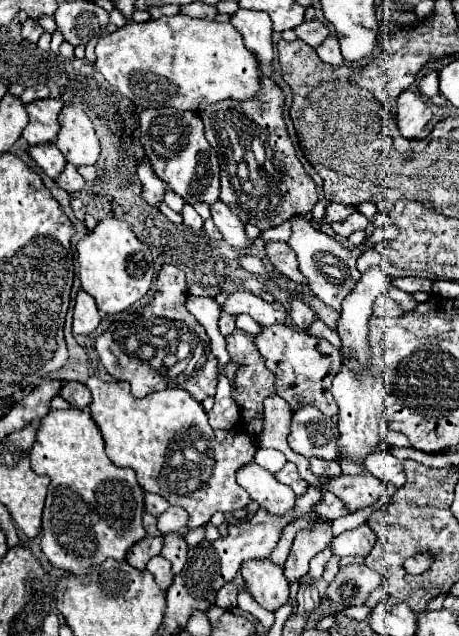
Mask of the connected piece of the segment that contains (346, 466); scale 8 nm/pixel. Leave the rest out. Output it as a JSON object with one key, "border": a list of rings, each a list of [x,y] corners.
{"border":[[[345,454],[340,459],[340,466],[344,475],[358,475],[366,472],[363,464],[350,461]]]}

